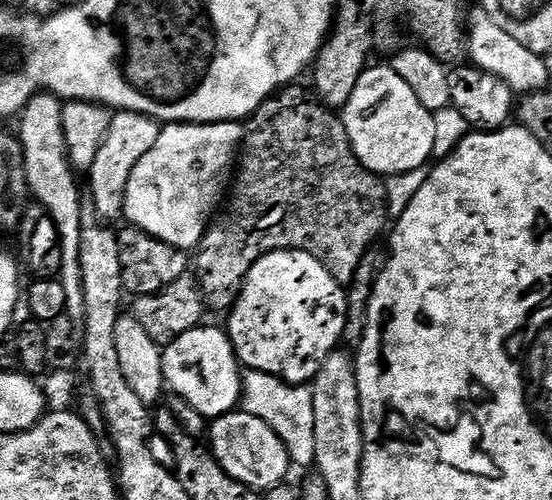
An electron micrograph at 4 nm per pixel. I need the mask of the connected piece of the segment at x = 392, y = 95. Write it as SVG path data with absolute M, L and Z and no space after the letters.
M390 65L376 66L368 67L363 72L353 88L353 94L350 95L349 102L341 110L341 119L346 132L349 134L354 153L357 154L358 160L366 169L383 178L426 167L428 165L427 160L434 157L434 113L425 109L425 106L418 101L417 94L414 94L413 90L406 85L405 80L390 68Z

